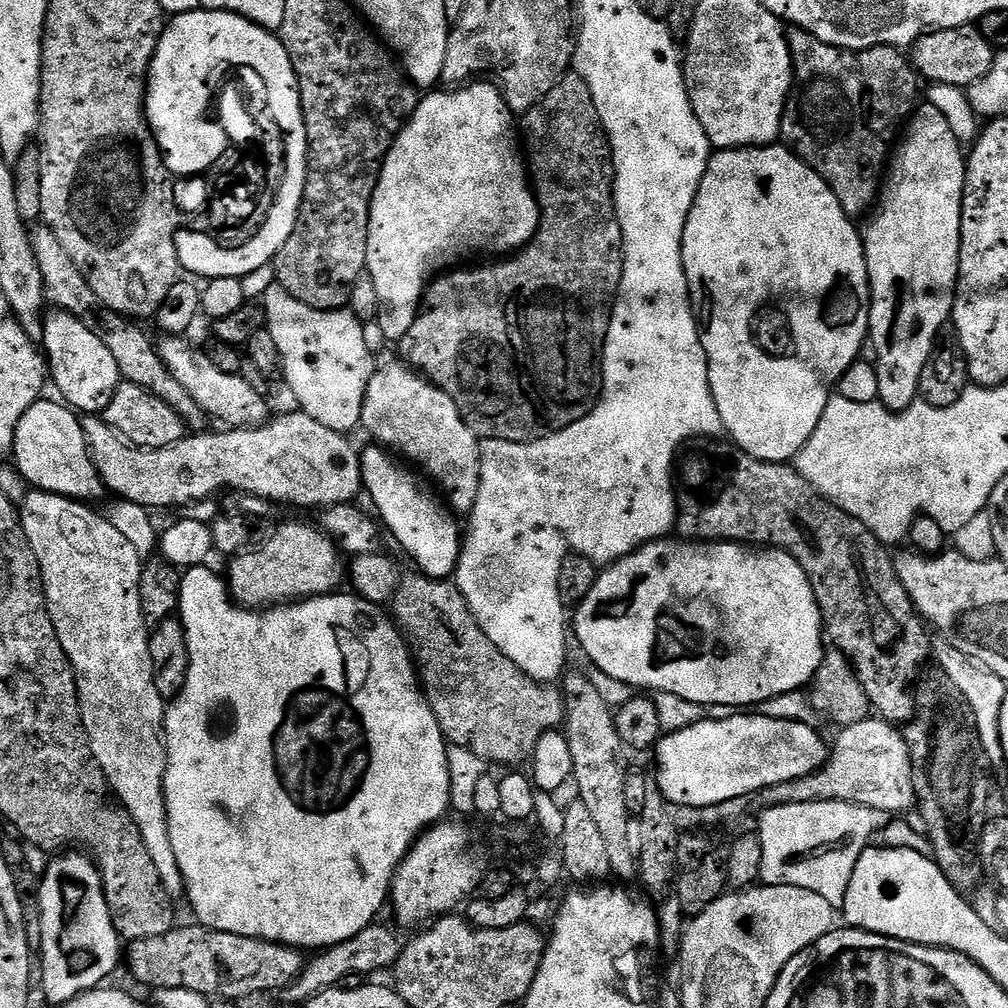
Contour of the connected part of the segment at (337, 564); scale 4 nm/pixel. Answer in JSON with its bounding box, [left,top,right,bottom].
[226,520,346,610]

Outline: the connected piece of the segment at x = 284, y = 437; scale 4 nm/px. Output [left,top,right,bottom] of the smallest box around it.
[81,410,362,510]

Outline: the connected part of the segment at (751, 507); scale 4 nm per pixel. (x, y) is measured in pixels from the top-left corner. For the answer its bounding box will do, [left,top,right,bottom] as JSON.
[674,438,930,724]

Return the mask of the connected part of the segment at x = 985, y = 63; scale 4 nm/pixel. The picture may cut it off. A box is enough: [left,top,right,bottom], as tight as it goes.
[910,26,993,90]

